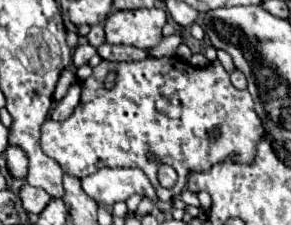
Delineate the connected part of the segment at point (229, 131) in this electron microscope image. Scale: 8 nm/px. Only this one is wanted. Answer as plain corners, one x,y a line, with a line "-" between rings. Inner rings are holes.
146,57
146,59
142,59
142,61
130,61
130,63
126,63
126,61
116,63
116,61
106,61
106,59
102,59
100,65
94,67
92,75
82,83
82,89
84,89
84,99
80,97
80,105
74,109
74,113
72,113
66,121
57,122
48,118
48,121
42,125
42,149
44,149
44,153
46,153
48,157
56,159
56,161
60,163
60,167
64,169
64,173
68,173
68,175
72,175
72,177
78,177
78,179
82,179
82,177
86,177
86,175
92,175
92,173
96,173
98,169
106,167
106,165
108,165
108,167
138,167
138,169
142,169
142,171
148,175
150,183
156,187
156,193
158,193
160,201
172,201
176,195
180,195
182,189
186,187
186,177
188,177
188,173
192,173
192,171
210,171
212,165
224,163
226,159
234,159
236,163
242,163
242,165
254,163
254,159
256,159
256,145
258,145
258,143
266,137
266,133
268,133
266,127
264,127
264,123
260,121
260,117
258,117
256,111
254,111
254,101
252,101
248,89
236,89
236,87
230,83
228,73
226,73
226,69
220,65
218,59
212,61
212,63
208,63
206,67
194,67
194,65
190,65
188,61
184,61
184,59
180,59
180,57
160,57
160,59
156,59
156,57
-
110,71
116,73
116,85
114,85
112,89
106,89
106,87
104,87
104,79
106,79
106,75
108,75
-
160,163
168,163
168,165
174,167
176,173
178,173
178,183
176,183
172,189
164,189
164,187
158,185
156,173
158,173
158,165
160,165

